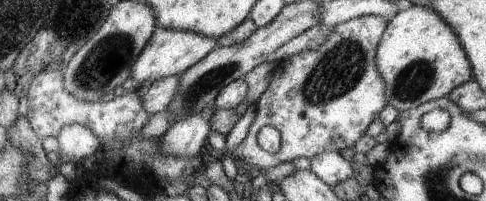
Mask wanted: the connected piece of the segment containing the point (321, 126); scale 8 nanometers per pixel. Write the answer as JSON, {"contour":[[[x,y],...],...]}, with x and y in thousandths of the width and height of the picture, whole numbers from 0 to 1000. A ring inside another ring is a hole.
{"contour":[[[743,80],[679,139],[679,179],[663,234],[621,254],[599,294],[568,313],[556,418],[527,512],[527,592],[514,622],[506,692],[475,751],[481,791],[514,821],[514,841],[549,846],[615,781],[642,796],[642,781],[665,756],[704,756],[714,751],[714,736],[722,746],[796,532],[792,418],[772,313],[774,244],[794,134],[796,104],[786,80]],[[543,622],[564,632],[580,677],[580,726],[572,766],[556,771],[531,721],[527,672]]]}

